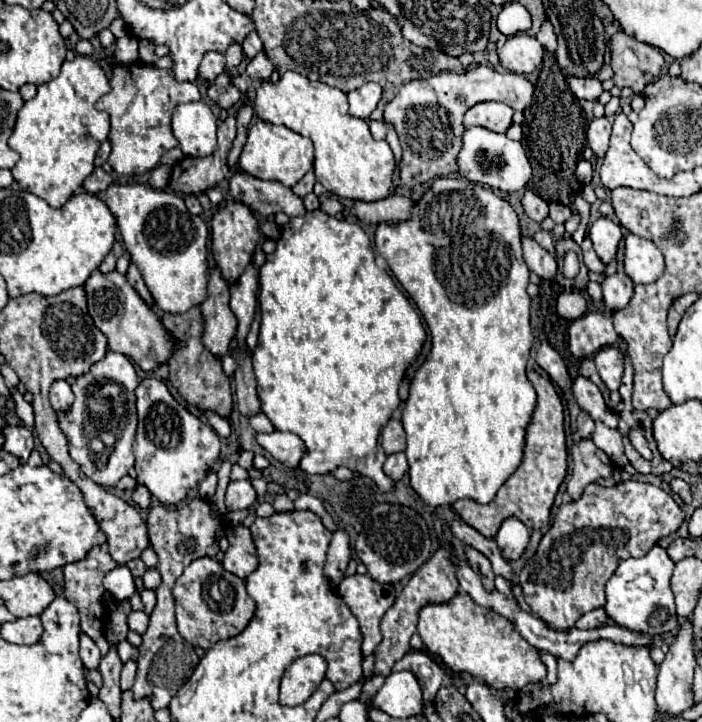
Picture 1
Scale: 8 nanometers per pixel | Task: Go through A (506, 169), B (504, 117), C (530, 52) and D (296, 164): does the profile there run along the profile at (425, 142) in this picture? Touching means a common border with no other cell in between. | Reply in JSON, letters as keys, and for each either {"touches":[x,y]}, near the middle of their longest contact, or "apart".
{"A":{"touches":[459,151]},"B":{"touches":[482,102]},"C":{"touches":[513,72]},"D":"apart"}

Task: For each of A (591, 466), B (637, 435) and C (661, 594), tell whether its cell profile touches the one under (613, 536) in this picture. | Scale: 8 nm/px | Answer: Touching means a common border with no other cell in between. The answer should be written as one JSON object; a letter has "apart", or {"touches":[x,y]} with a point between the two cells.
{"A":{"touches":[593,483]},"B":"apart","C":{"touches":[617,567]}}

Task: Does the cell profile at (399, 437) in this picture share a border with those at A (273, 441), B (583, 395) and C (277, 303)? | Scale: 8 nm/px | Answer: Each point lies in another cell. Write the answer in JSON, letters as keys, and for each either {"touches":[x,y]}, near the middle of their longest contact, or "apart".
{"A":"apart","B":"apart","C":{"touches":[380,437]}}

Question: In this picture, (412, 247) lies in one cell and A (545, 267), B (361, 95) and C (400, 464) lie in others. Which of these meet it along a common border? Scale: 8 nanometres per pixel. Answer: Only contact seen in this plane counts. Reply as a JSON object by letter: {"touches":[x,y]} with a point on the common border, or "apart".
{"A":{"touches":[522,253]},"B":"apart","C":{"touches":[407,461]}}

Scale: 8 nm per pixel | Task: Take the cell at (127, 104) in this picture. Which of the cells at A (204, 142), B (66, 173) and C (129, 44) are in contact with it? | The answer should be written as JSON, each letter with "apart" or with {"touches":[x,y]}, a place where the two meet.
{"A":{"touches":[171,117]},"B":{"touches":[104,110]},"C":{"touches":[127,64]}}

